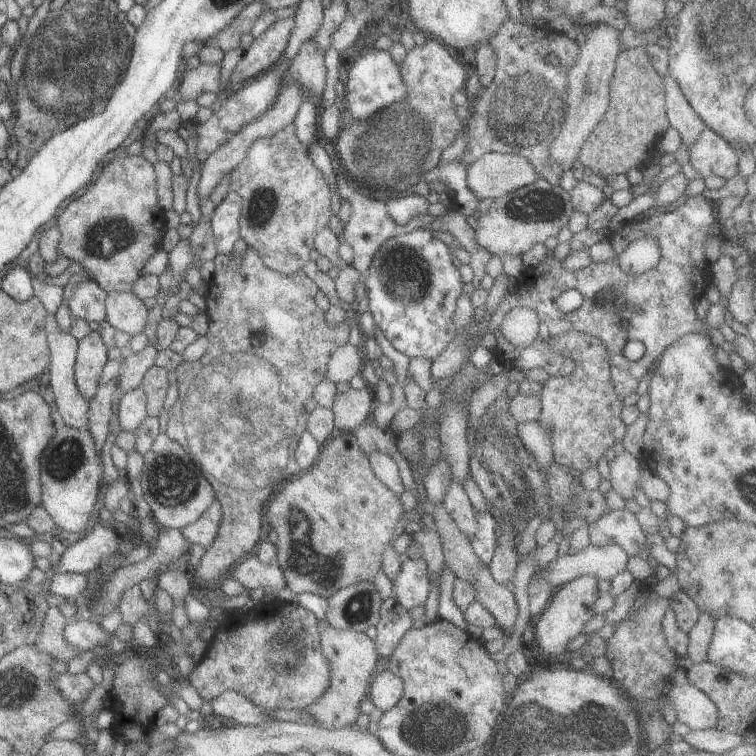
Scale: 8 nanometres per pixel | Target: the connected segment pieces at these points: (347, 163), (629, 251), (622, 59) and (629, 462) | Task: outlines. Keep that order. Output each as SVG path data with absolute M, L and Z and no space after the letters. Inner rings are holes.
M426 37L423 44L407 49L400 62L400 77L407 89L407 96L399 102L377 111L375 115L360 121L353 120L346 128L341 128L335 138L329 143L331 150L337 148L341 161L341 172L349 176L349 180L357 180L355 186L365 184L369 192L389 192L389 196L405 196L419 182L419 174L428 171L438 164L438 158L444 148L447 148L455 135L463 129L462 120L455 115L455 105L451 95L461 90L466 75L462 64L437 43L434 38Z
M651 235L630 242L616 256L618 267L627 274L638 275L653 268L660 259L660 248Z
M631 47L619 52L609 81L608 107L602 119L593 127L577 160L598 177L624 174L630 168L641 169L658 156L655 144L668 127L664 109L662 78L652 67L643 47Z
M622 451L608 463L609 484L623 498L633 498L632 494L638 481L639 465L637 459L629 452Z

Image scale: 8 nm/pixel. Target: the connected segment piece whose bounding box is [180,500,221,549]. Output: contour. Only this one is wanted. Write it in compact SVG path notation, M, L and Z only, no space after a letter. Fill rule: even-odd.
M215 500L197 520L180 528L182 537L189 544L199 544L203 549L206 549L215 538L220 516L220 504Z

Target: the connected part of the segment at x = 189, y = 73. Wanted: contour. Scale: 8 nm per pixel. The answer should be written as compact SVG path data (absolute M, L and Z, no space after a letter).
M199 63L196 68L187 68L177 86L177 100L195 101L202 92L220 95L218 88L220 65Z

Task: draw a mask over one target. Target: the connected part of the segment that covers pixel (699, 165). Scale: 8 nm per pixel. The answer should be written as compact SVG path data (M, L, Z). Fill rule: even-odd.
M711 129L700 131L698 139L688 148L689 164L702 179L717 175L728 179L738 173L738 156L734 148Z

